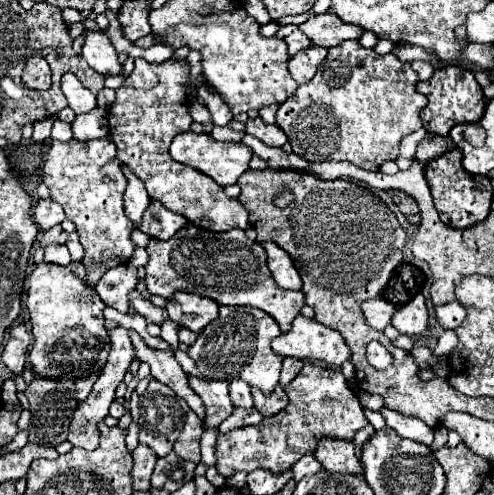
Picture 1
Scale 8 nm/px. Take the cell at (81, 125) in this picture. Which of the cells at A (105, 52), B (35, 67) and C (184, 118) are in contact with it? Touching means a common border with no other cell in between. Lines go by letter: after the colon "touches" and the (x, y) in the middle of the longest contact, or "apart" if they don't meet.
A: apart
B: apart
C: touches (107, 124)

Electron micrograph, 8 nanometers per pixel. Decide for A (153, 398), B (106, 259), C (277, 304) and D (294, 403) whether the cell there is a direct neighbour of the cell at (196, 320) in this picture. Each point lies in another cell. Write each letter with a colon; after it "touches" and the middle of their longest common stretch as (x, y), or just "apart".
A: apart
B: apart
C: touches (195, 294)
D: apart

